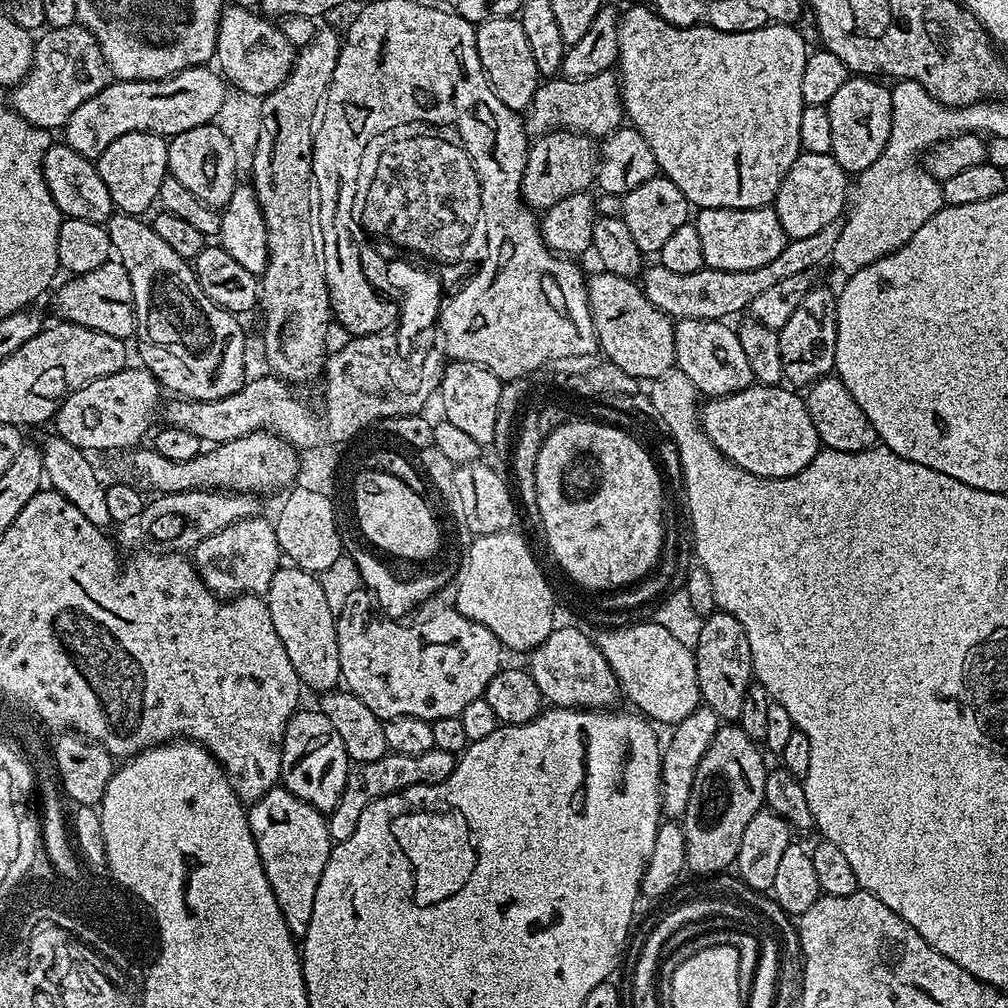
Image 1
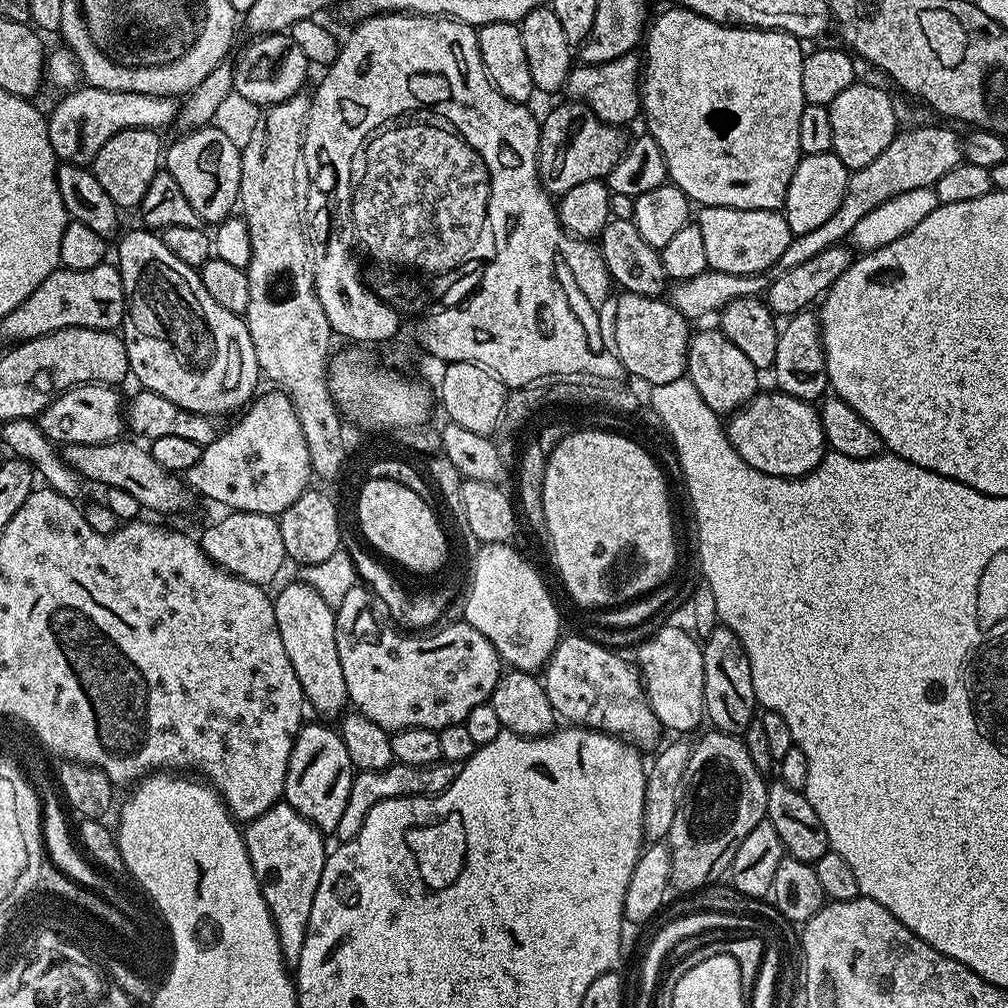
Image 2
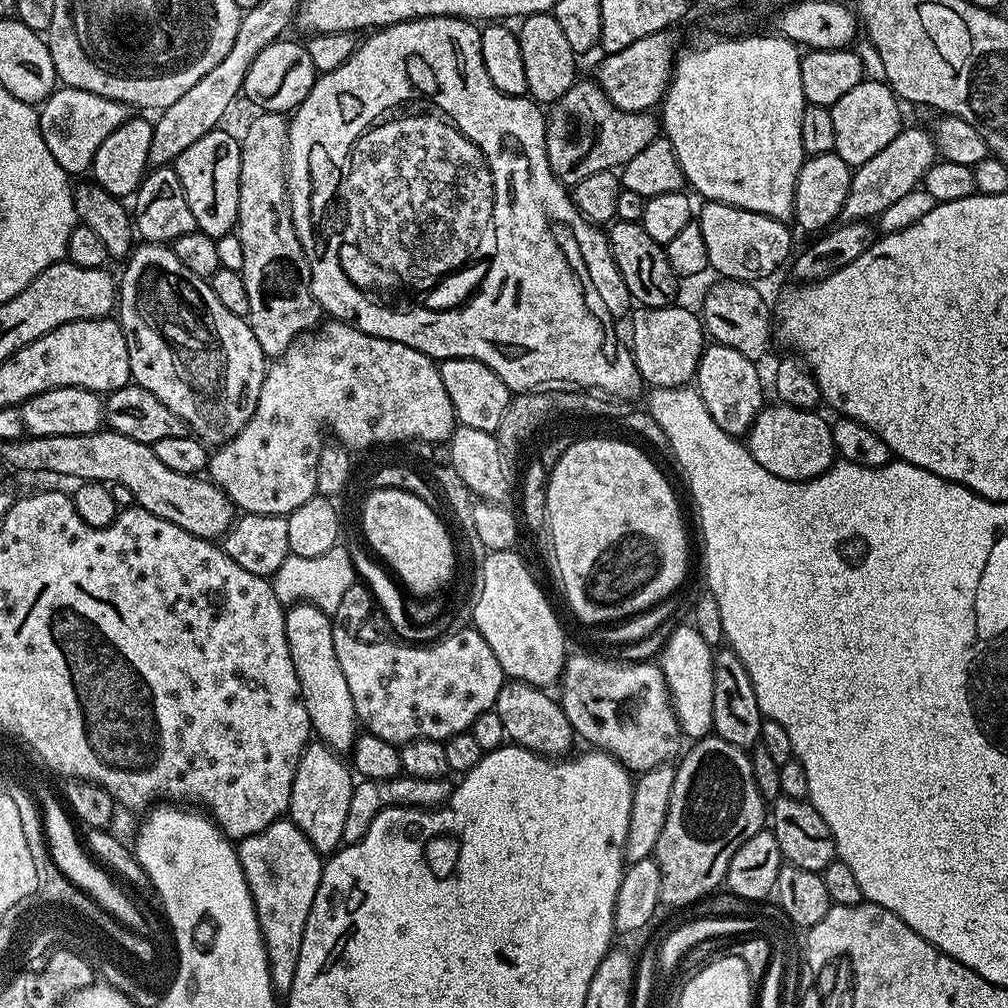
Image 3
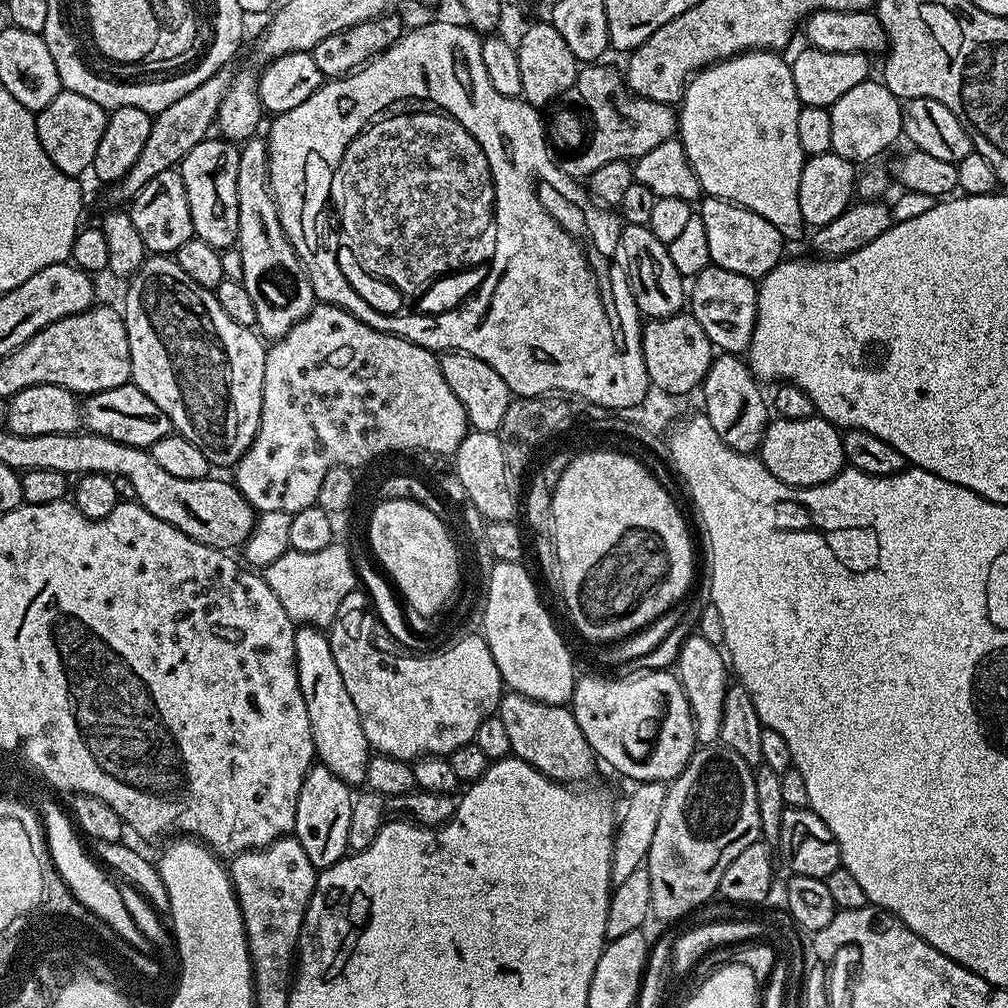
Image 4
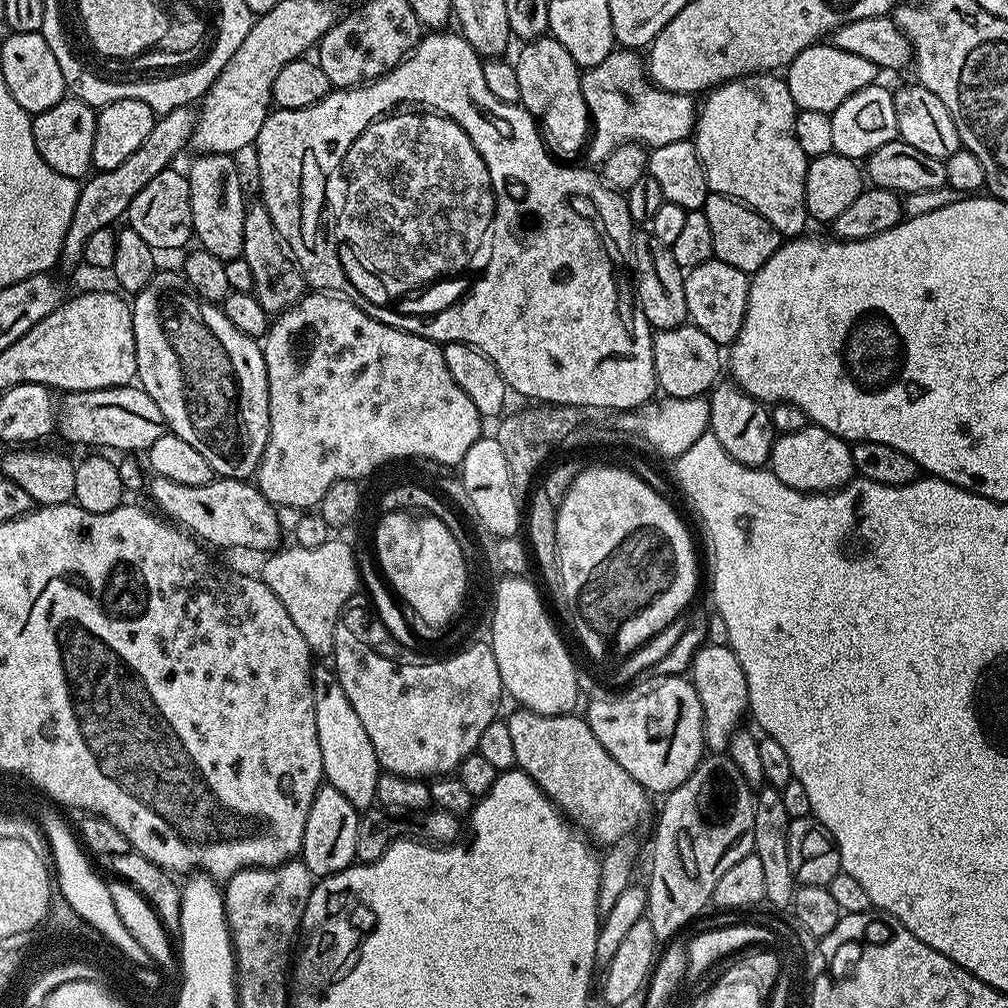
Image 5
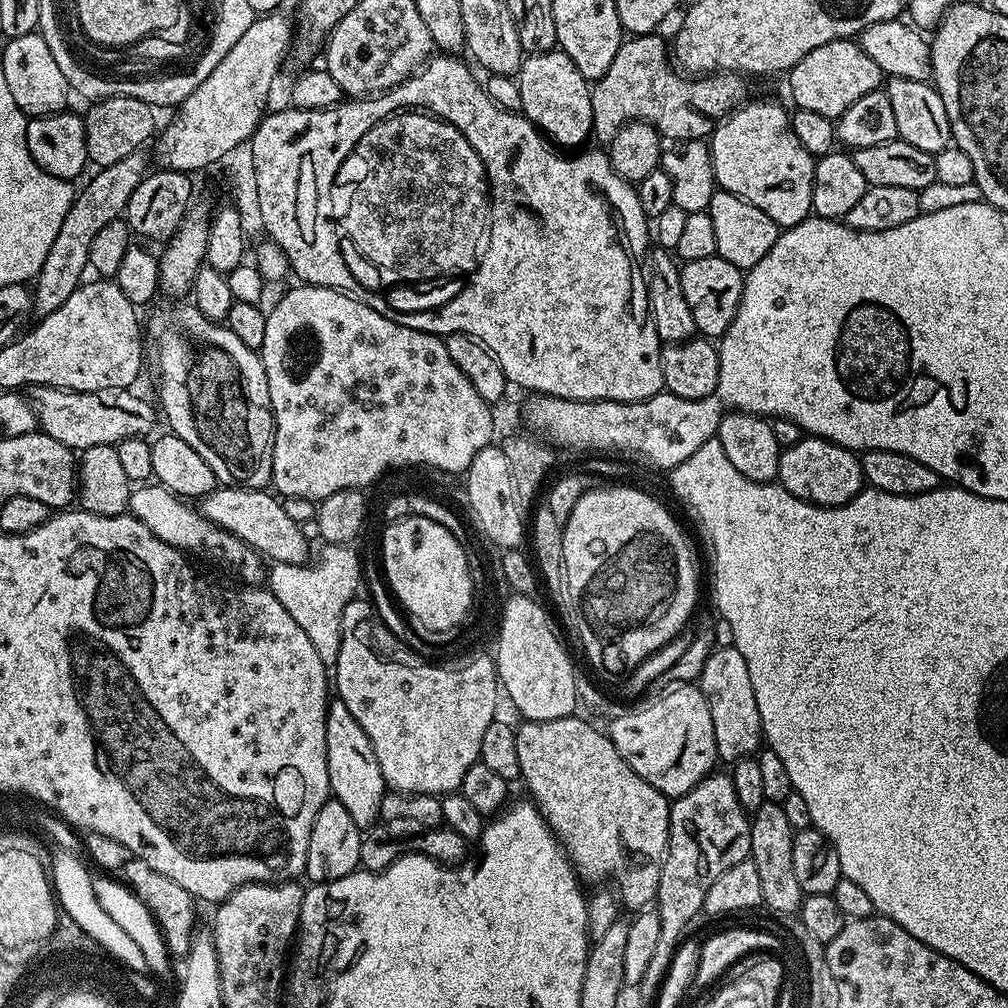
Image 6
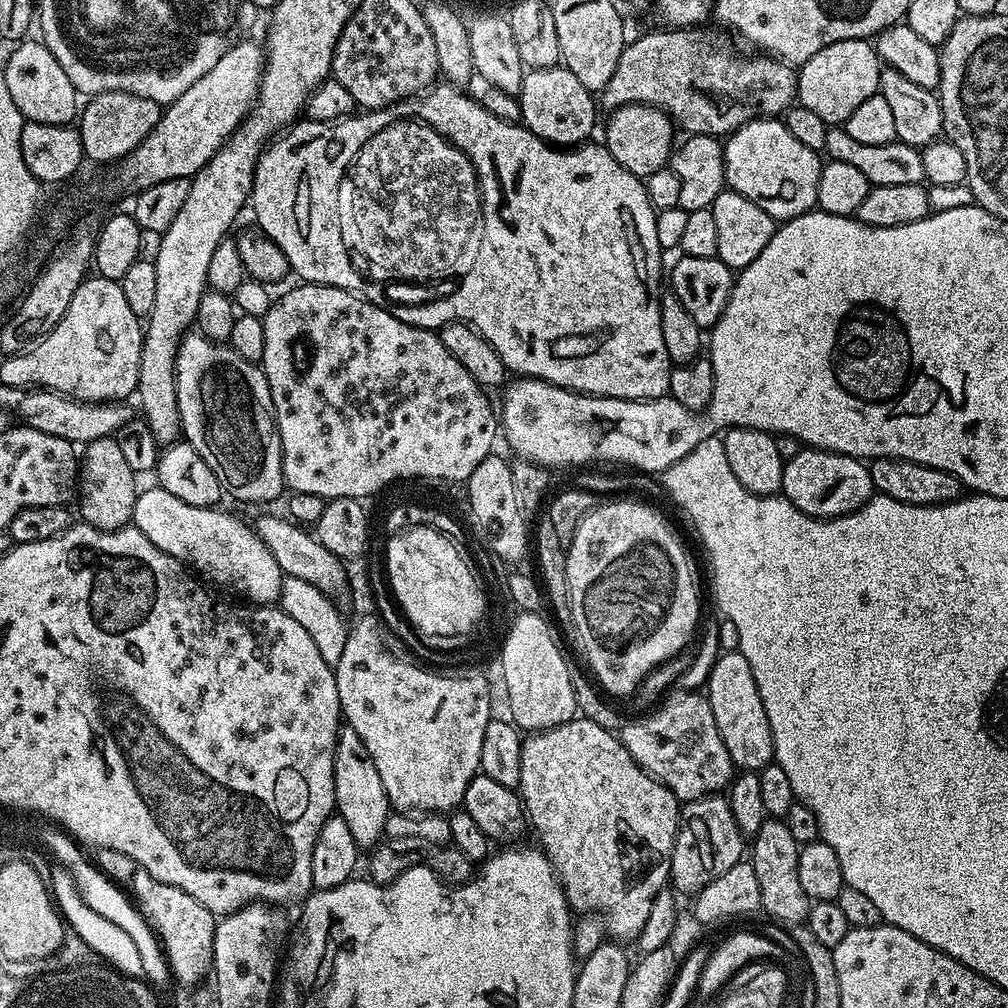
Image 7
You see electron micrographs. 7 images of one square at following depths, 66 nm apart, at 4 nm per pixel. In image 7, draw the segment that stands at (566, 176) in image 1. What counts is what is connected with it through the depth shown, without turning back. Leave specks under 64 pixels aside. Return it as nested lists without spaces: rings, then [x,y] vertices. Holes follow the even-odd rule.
[[[673,27],[671,30],[664,30],[668,32],[648,32],[645,36],[640,36],[637,40],[629,39],[624,45],[622,54],[618,58],[618,67],[614,70],[614,74],[610,78],[610,82],[606,82],[602,99],[604,99],[605,109],[611,110],[614,108],[621,108],[627,104],[649,104],[655,108],[660,108],[667,116],[672,117],[677,125],[680,124],[685,128],[685,133],[693,136],[715,136],[717,138],[727,137],[744,124],[750,123],[752,120],[763,120],[765,118],[776,118],[793,107],[794,101],[797,99],[796,94],[796,77],[797,73],[794,71],[793,65],[784,63],[783,60],[775,58],[760,58],[764,60],[751,60],[748,56],[735,56],[734,53],[728,49],[728,44],[719,36],[721,33],[716,31],[700,32],[704,30],[697,30],[695,27],[678,28]]]

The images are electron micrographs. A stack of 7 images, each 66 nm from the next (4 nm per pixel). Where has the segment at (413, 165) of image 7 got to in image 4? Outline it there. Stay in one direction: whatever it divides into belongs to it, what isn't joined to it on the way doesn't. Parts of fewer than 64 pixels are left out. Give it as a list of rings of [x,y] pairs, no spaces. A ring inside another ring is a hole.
[[[428,110],[432,112],[396,112],[393,111],[391,114],[385,114],[380,124],[376,124],[376,128],[372,128],[372,132],[368,132],[368,136],[360,136],[360,140],[356,140],[356,144],[352,144],[352,152],[348,152],[348,160],[342,159],[340,164],[336,167],[336,173],[332,179],[332,194],[330,197],[331,203],[336,203],[336,212],[340,215],[340,228],[344,231],[344,236],[348,239],[351,255],[358,258],[358,261],[365,267],[366,271],[370,274],[376,275],[380,279],[386,279],[393,284],[403,294],[414,294],[419,293],[421,290],[428,288],[433,281],[439,280],[441,276],[447,276],[449,272],[457,265],[464,263],[471,263],[472,260],[481,260],[490,255],[490,249],[494,243],[493,237],[489,235],[494,228],[493,217],[496,215],[496,187],[492,185],[492,172],[490,171],[490,162],[486,162],[486,154],[483,153],[482,146],[475,141],[475,138],[469,134],[465,128],[456,122],[453,116],[447,116],[445,112],[439,110]]]

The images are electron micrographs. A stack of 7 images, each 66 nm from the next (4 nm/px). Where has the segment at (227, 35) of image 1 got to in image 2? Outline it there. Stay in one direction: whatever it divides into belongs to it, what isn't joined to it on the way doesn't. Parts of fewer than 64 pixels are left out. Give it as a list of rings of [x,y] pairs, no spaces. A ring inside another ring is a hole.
[[[290,34],[260,36],[253,44],[248,44],[240,52],[232,68],[234,91],[259,106],[286,102],[291,96],[301,95],[304,83],[308,80],[310,65],[306,54],[298,47],[298,42]]]

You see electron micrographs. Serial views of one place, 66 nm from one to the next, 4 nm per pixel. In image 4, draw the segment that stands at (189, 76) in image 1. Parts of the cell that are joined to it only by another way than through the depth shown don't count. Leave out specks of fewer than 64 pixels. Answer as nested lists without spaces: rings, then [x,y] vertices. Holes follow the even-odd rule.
[[[61,90],[54,98],[54,102],[50,102],[50,106],[35,113],[35,117],[38,142],[42,142],[42,150],[46,150],[50,162],[54,162],[54,166],[58,166],[58,170],[62,170],[67,176],[83,177],[83,172],[87,173],[92,167],[94,154],[98,154],[98,142],[102,142],[102,130],[106,130],[108,112],[79,94]]]

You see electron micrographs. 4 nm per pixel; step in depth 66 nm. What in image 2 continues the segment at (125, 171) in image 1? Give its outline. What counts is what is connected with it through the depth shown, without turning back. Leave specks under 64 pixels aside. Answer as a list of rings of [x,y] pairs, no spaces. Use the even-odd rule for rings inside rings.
[[[127,128],[114,134],[114,138],[110,138],[110,142],[106,142],[106,146],[102,146],[102,150],[98,150],[98,154],[92,159],[92,172],[98,178],[98,182],[102,182],[102,190],[110,194],[117,208],[139,209],[142,198],[146,198],[150,182],[154,182],[154,174],[162,168],[160,135],[159,131],[150,128]]]

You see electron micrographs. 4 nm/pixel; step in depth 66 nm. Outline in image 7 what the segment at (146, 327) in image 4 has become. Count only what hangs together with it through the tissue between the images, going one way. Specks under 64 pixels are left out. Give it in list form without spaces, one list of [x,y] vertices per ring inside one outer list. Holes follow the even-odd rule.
[[[199,330],[189,331],[181,339],[180,349],[176,355],[176,397],[178,398],[178,414],[180,415],[180,430],[183,439],[190,446],[194,446],[194,450],[198,450],[198,454],[202,454],[202,458],[206,458],[206,466],[210,466],[210,470],[214,470],[214,474],[218,474],[218,482],[227,495],[229,492],[230,495],[237,496],[240,500],[249,500],[252,504],[264,504],[267,500],[276,500],[280,495],[282,495],[281,497],[285,495],[286,485],[282,474],[280,431],[276,425],[276,411],[270,394],[270,386],[264,377],[263,367],[259,363],[242,358],[242,354],[238,354],[227,343],[214,340]]]

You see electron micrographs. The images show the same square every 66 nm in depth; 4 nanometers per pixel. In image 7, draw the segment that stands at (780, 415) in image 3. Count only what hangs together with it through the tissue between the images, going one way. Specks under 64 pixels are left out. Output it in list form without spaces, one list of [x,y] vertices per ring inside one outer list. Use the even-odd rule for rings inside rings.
[[[807,446],[801,447],[798,454],[784,462],[780,492],[802,510],[804,517],[812,516],[815,520],[832,520],[850,514],[874,495],[872,473],[865,461]]]

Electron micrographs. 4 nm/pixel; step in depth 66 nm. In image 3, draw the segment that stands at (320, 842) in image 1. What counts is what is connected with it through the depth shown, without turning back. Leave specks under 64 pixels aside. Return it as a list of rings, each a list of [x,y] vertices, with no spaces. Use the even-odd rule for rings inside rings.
[[[291,818],[278,819],[266,830],[244,837],[236,844],[236,853],[254,898],[272,984],[277,993],[286,994],[294,982],[294,970],[298,970],[306,918],[310,918],[310,906],[314,906],[314,894],[318,894],[318,882],[324,873],[321,853],[310,846],[310,838],[298,830]]]

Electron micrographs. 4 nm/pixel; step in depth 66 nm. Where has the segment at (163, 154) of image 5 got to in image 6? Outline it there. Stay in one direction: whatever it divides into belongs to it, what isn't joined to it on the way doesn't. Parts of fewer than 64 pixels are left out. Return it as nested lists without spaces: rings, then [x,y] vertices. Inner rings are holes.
[[[141,150],[126,154],[122,162],[99,169],[95,173],[97,176],[84,189],[81,187],[77,191],[76,201],[70,206],[66,218],[62,218],[58,238],[54,238],[54,246],[50,246],[50,254],[46,254],[46,262],[42,262],[42,270],[34,281],[34,312],[37,317],[43,318],[58,310],[58,306],[62,306],[62,302],[66,302],[66,298],[70,298],[70,294],[80,287],[85,279],[84,271],[87,273],[90,268],[90,242],[98,235],[98,230],[102,230],[102,226],[125,215],[130,194],[138,190],[149,171],[150,156],[146,153]]]

